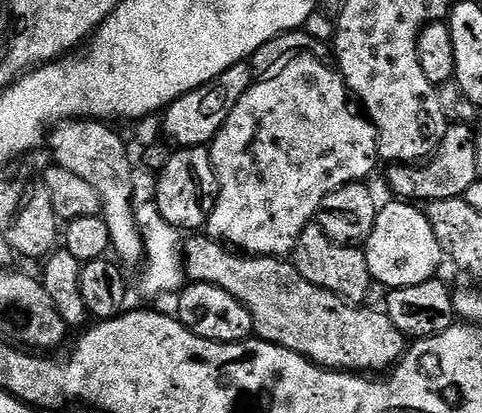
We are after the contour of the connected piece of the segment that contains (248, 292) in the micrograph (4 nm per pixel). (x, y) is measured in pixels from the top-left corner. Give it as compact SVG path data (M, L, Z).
M199 236L188 237L185 242L186 277L191 282L204 282L217 288L225 288L229 296L241 300L241 304L249 308L249 316L253 316L254 337L258 341L272 342L281 348L289 348L327 370L386 372L402 358L403 351L409 345L408 339L391 323L389 316L382 309L365 310L366 308L360 308L358 305L350 305L333 291L314 286L309 280L305 280L290 261L244 256L242 253L232 252L213 238L195 237Z

